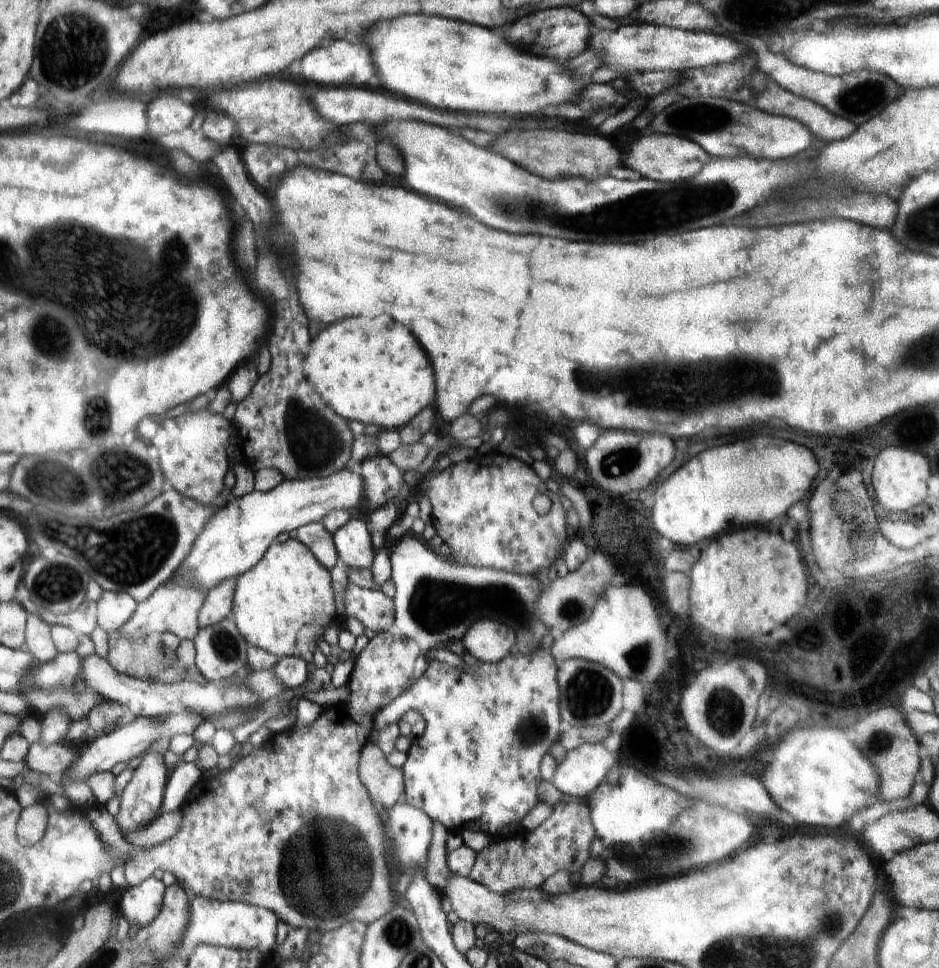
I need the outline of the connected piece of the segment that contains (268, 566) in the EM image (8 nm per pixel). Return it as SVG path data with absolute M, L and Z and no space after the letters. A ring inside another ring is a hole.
M288 539L283 543L275 542L254 568L238 577L230 577L212 587L207 594L199 614L199 626L207 627L227 618L234 618L235 625L247 639L248 644L262 648L276 656L304 656L312 662L312 654L318 649L310 639L336 616L335 594L332 588L330 571L299 540Z

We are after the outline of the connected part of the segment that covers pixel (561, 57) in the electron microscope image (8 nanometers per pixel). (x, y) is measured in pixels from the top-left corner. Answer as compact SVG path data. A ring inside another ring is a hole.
M552 7L551 9L536 10L534 14L528 14L520 20L516 20L510 28L506 30L506 38L508 42L512 42L514 46L522 44L522 36L530 36L534 42L530 44L532 50L528 52L536 54L536 56L546 57L562 63L576 57L580 52L585 52L584 46L588 44L588 36L590 36L590 24L588 17L585 16L574 7Z

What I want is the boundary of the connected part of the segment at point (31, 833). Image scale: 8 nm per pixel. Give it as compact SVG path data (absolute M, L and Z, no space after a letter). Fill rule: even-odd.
M35 803L25 807L19 820L17 841L22 846L35 845L45 835L48 817L44 804Z

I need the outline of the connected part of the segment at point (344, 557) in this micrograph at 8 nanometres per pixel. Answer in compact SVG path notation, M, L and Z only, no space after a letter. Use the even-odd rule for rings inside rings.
M351 518L331 535L340 562L346 569L371 570L377 550L363 521Z

